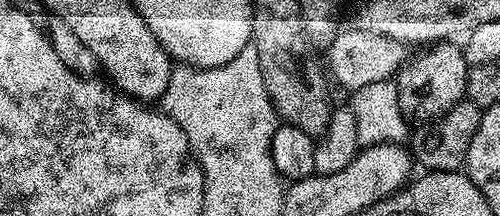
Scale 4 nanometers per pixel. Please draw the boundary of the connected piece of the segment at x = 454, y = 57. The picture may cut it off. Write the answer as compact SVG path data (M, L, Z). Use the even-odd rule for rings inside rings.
M433 43L414 53L417 54L414 57L412 54L395 74L399 103L406 118L418 117L418 122L428 123L466 100L465 88L471 67L464 48L457 43Z

